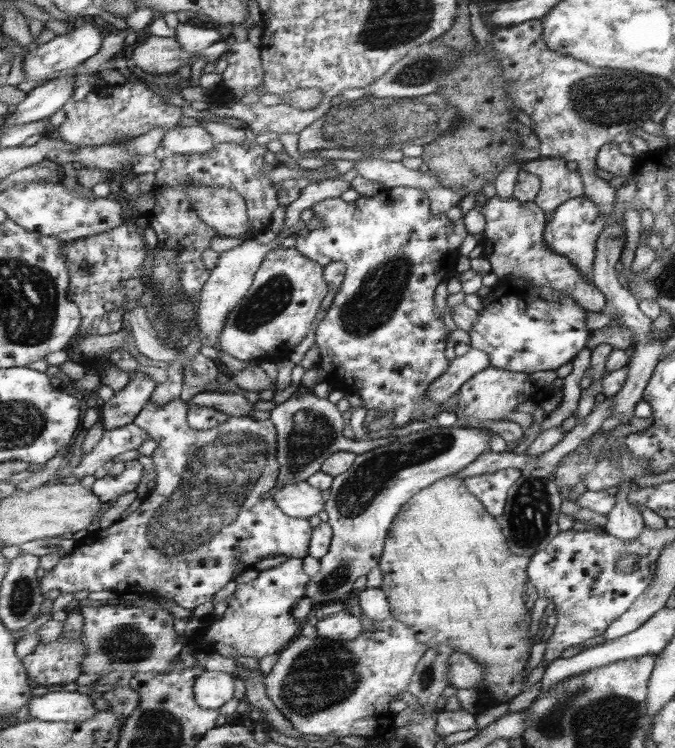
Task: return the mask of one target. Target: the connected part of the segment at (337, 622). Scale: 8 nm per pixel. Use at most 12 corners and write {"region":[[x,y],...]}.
{"region":[[347,609],[322,617],[318,637],[354,641],[363,635],[360,618]]}

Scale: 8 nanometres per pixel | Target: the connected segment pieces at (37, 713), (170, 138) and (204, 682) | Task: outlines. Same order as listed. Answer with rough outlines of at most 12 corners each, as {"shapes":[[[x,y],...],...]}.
{"shapes":[[[48,692],[28,710],[49,723],[80,723],[99,710],[91,695]],[[204,127],[168,129],[167,155],[210,153],[217,146]],[[204,672],[193,685],[196,704],[218,711],[234,698],[234,675]]]}

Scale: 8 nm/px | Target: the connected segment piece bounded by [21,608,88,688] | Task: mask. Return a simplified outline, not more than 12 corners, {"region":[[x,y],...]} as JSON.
{"region":[[70,610],[58,641],[38,644],[24,661],[47,688],[75,682],[88,656],[84,614]]}

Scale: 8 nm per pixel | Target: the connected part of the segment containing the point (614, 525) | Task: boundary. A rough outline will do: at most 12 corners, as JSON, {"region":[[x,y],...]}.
{"region":[[632,480],[615,494],[617,503],[602,529],[620,540],[638,538],[646,527],[627,501]]}

